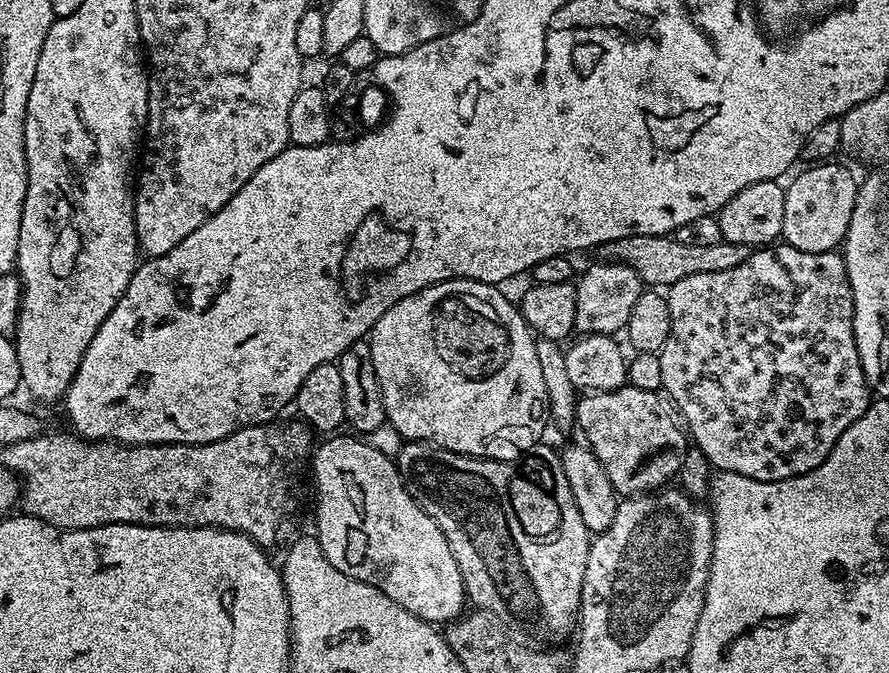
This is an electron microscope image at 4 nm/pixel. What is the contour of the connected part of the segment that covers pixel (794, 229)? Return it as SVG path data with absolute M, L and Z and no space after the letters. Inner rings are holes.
M820 162L808 166L801 176L787 185L786 214L782 214L783 243L803 252L831 252L839 249L848 233L856 201L857 177L852 177L840 164Z

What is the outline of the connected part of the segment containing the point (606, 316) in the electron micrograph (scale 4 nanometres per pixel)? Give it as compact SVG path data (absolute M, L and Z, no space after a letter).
M592 262L592 265L581 274L576 286L576 326L577 333L589 336L602 334L616 336L628 327L630 310L638 302L642 291L642 282L630 266L611 262Z

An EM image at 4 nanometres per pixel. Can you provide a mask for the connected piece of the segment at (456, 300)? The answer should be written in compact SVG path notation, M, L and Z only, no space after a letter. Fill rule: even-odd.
M443 280L402 298L397 304L390 306L390 310L386 310L386 314L382 314L382 318L378 318L378 322L372 327L368 345L374 358L374 374L378 374L378 386L382 390L384 418L387 423L392 424L404 442L427 442L463 456L519 460L521 450L527 449L543 437L540 435L544 432L544 420L546 424L548 395L546 382L542 382L542 370L538 366L537 337L522 318L519 307L513 301L511 304L500 291L495 284L483 284L477 280Z

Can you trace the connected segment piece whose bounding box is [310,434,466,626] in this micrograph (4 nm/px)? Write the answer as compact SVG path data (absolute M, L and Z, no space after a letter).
M340 435L325 439L328 441L310 456L312 476L316 479L314 535L330 566L338 566L342 574L350 574L350 578L358 578L358 582L366 582L382 590L382 594L386 594L386 598L394 598L402 610L410 610L410 614L428 624L440 626L457 619L465 611L464 583L458 562L454 562L454 554L450 554L450 546L442 530L406 490L393 457L379 453L374 446L355 435Z

